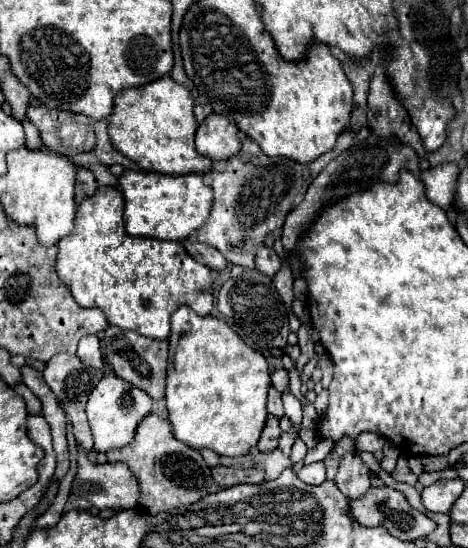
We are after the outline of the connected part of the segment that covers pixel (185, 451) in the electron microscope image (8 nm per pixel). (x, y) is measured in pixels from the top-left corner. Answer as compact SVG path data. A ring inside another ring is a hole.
M154 413L142 419L136 431L136 439L130 447L120 451L108 451L106 455L108 463L126 463L132 475L140 481L140 511L144 513L190 507L208 493L216 491L210 467L204 463L202 455L196 449L176 441L170 433L168 421L160 419Z

